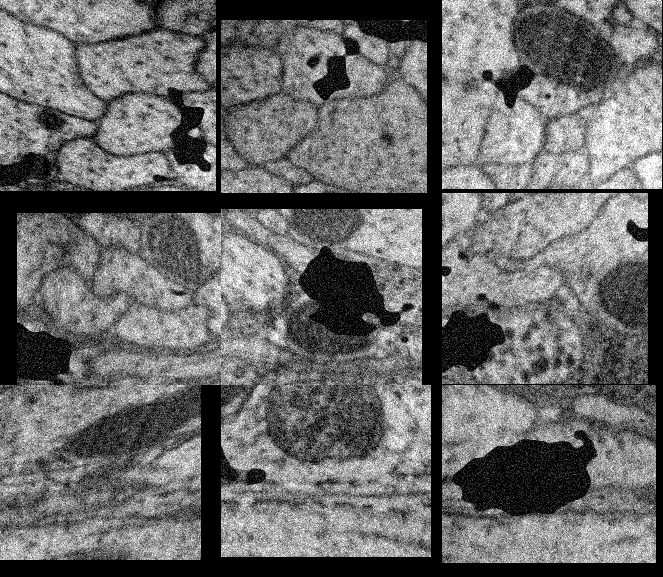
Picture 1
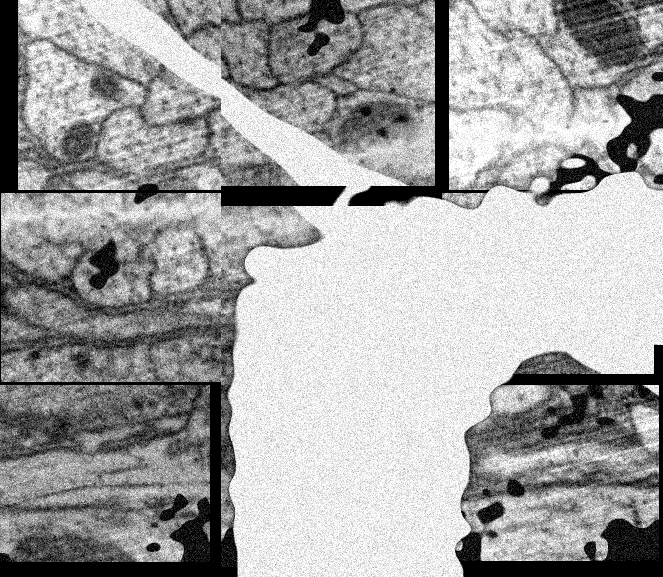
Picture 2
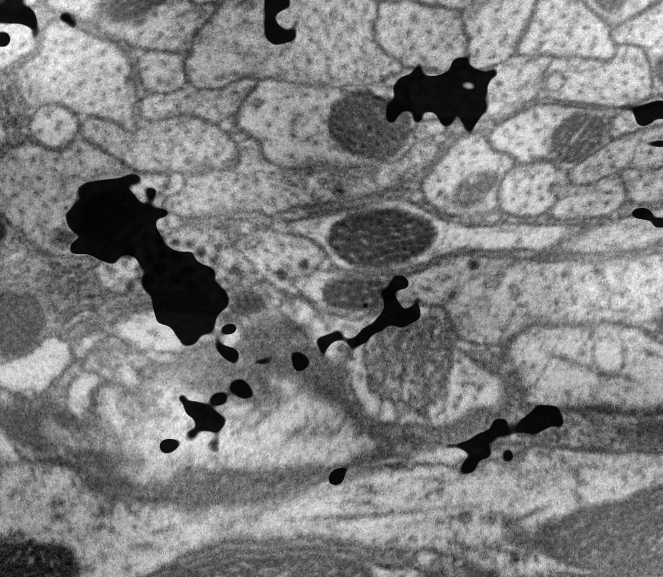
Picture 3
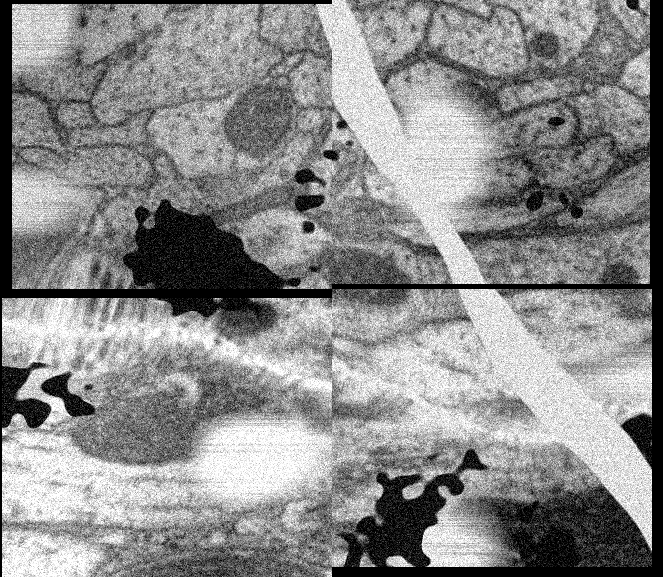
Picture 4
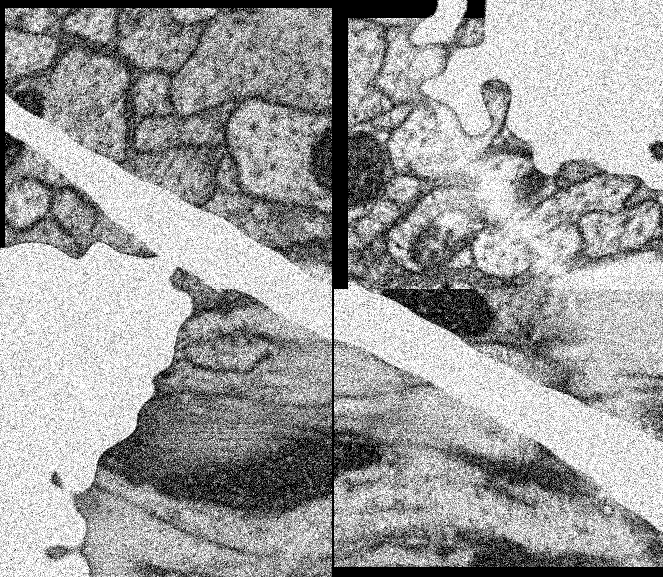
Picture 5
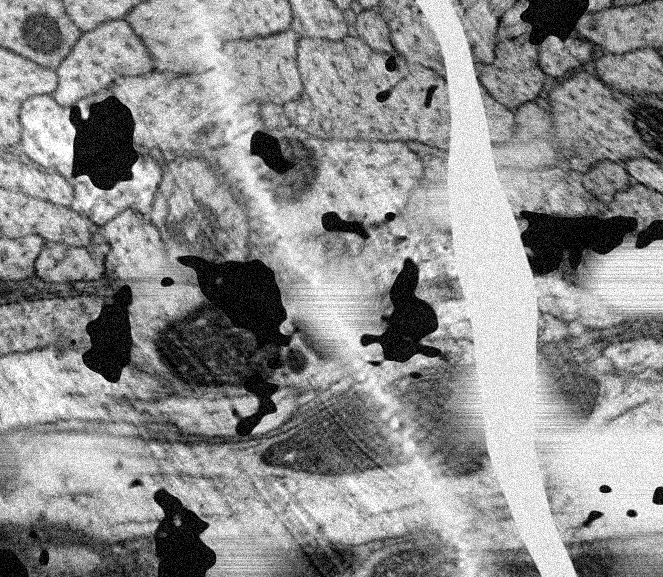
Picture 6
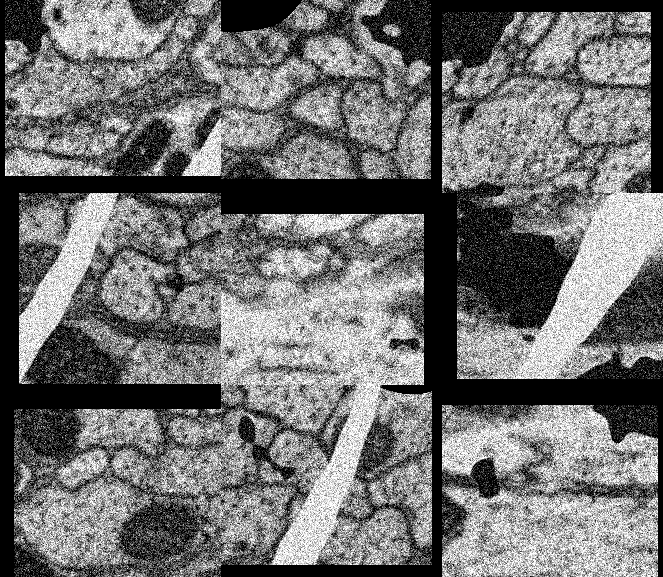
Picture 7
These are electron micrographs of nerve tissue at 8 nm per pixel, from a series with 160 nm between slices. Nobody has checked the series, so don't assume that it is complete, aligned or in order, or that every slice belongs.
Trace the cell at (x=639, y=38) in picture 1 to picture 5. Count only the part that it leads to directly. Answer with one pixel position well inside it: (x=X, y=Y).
(x=96, y=22)

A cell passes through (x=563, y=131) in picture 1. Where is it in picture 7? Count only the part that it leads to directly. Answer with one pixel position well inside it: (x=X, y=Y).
(x=379, y=170)

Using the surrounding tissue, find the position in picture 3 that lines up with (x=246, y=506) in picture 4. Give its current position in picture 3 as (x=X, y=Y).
(x=307, y=490)

